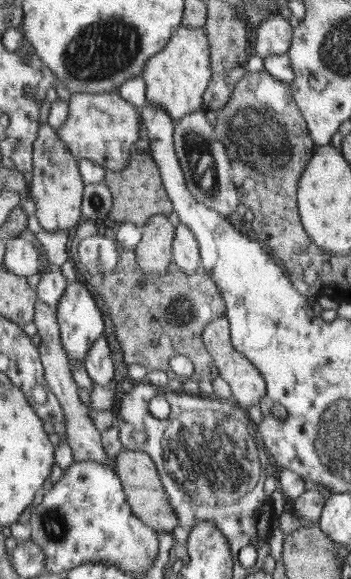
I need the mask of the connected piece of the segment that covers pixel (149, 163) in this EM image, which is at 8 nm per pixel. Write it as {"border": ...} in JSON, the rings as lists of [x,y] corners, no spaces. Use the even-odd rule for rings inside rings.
{"border":[[[133,153],[127,167],[116,173],[113,170],[106,171],[105,184],[112,191],[114,204],[109,218],[121,224],[131,222],[143,227],[154,215],[173,213],[174,205],[165,189],[164,181],[160,173],[160,167],[156,164],[151,153]]]}

